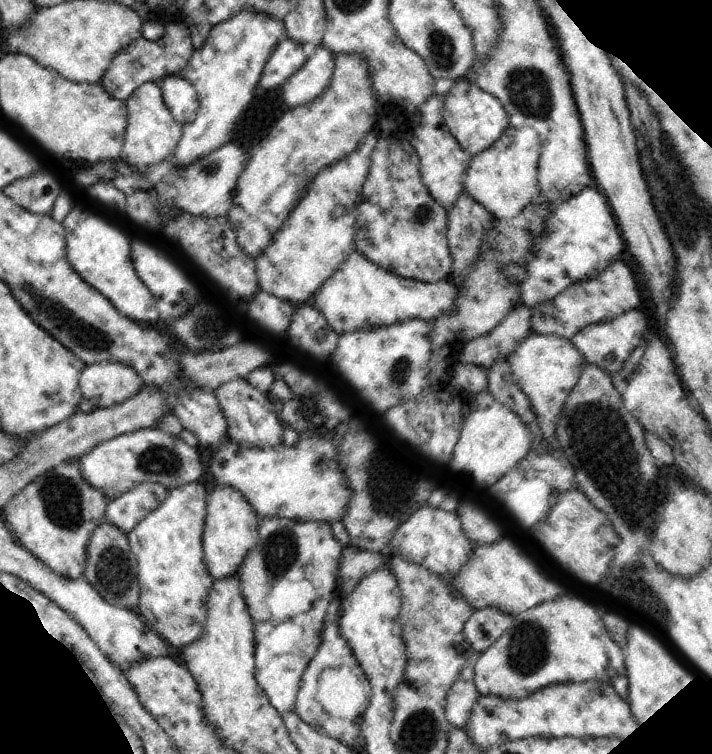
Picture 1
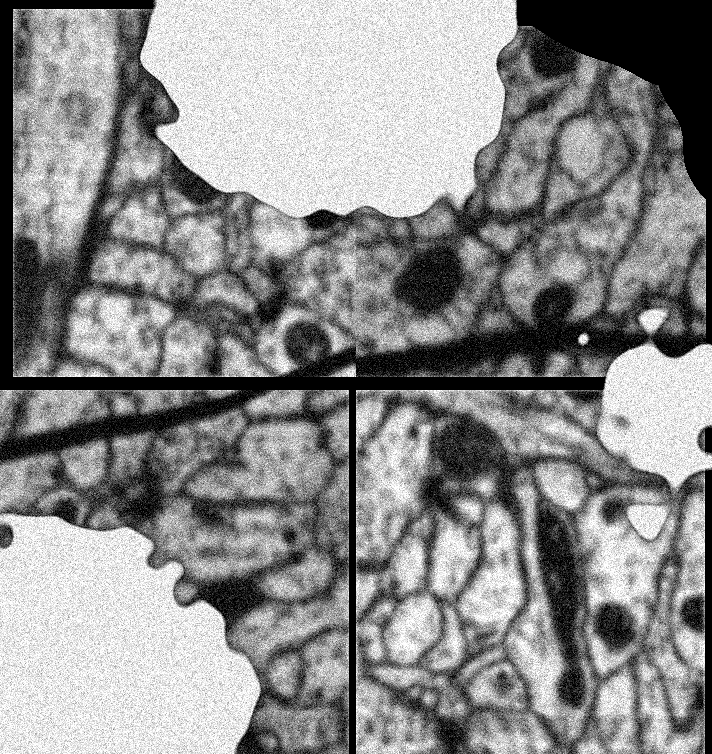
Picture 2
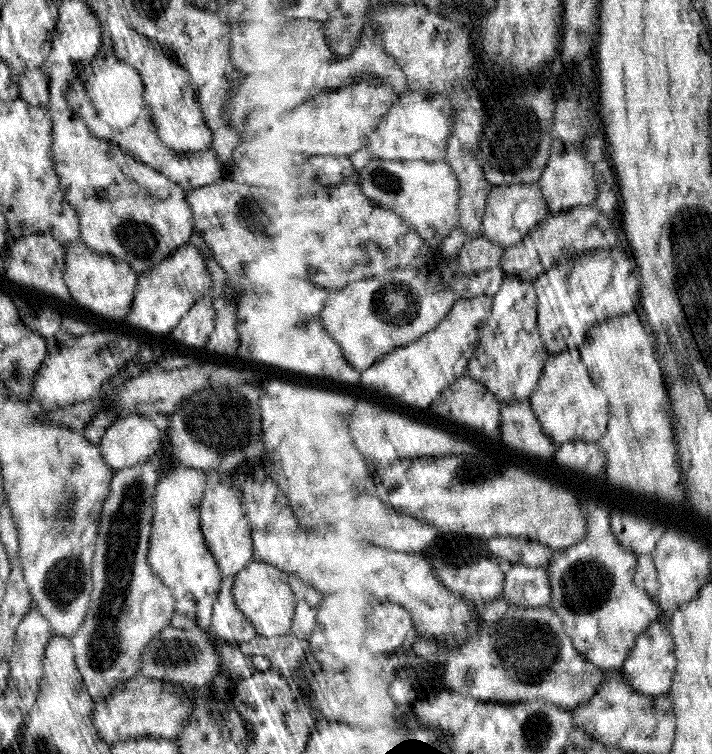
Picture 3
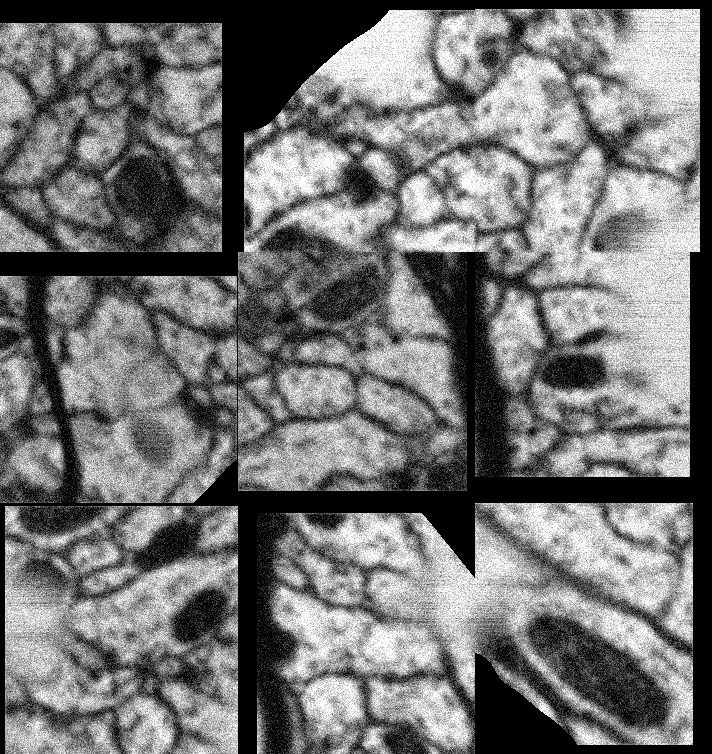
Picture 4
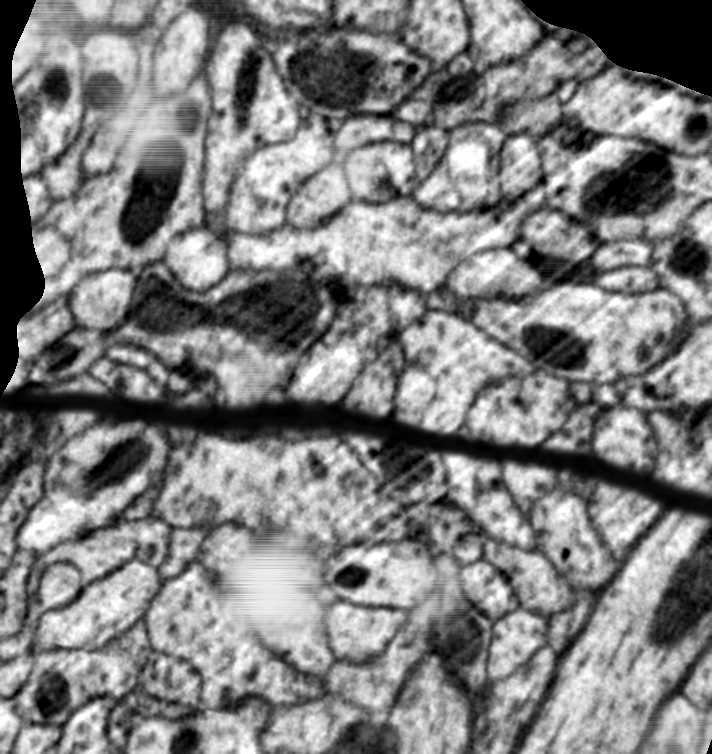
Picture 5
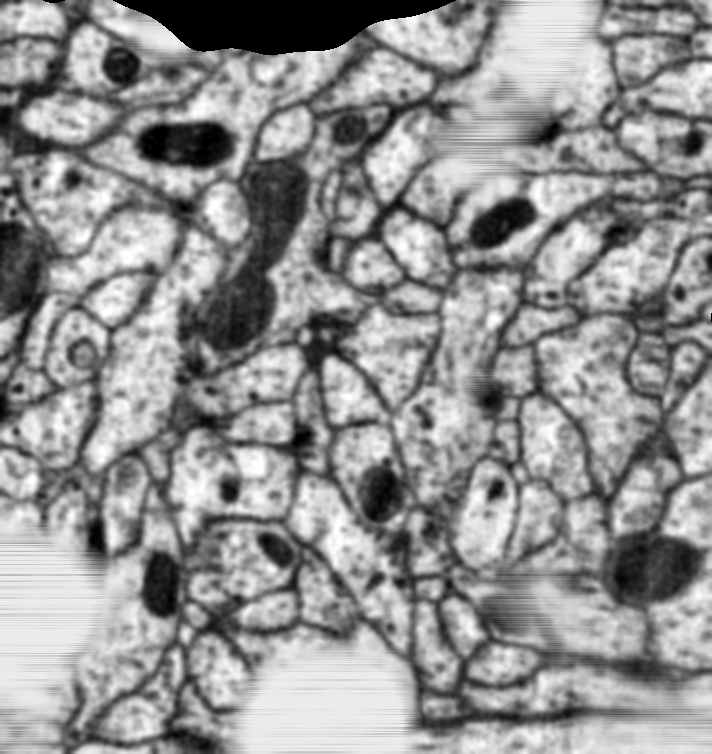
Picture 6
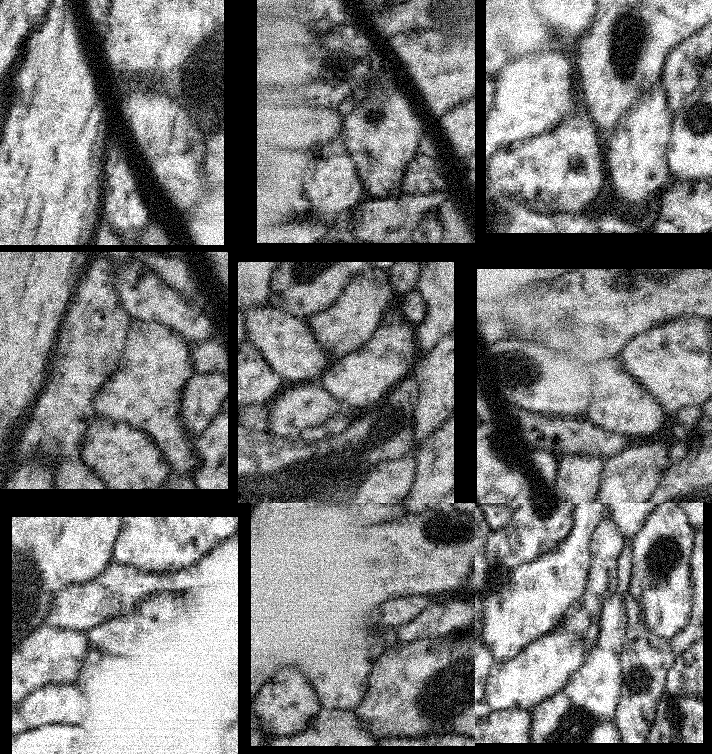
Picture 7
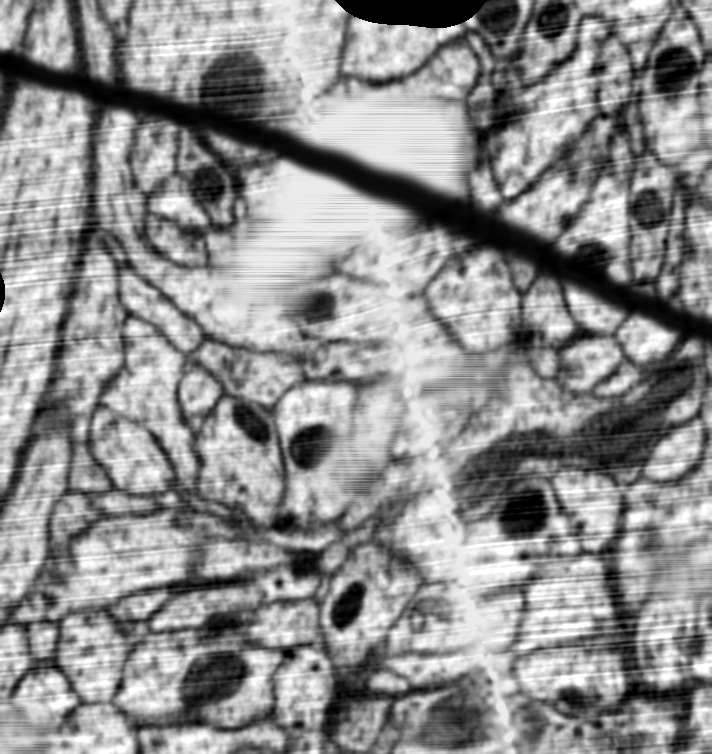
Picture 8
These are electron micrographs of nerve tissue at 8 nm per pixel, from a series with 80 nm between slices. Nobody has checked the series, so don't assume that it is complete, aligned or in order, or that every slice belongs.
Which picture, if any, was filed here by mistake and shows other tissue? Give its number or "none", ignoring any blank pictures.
none

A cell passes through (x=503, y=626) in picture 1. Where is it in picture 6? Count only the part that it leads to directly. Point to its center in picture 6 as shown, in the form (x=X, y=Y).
(x=648, y=367)

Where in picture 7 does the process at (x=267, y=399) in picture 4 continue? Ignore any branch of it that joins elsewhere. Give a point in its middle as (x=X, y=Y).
(x=420, y=179)

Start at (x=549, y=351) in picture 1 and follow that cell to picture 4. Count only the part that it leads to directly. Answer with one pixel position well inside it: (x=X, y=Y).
(x=110, y=123)

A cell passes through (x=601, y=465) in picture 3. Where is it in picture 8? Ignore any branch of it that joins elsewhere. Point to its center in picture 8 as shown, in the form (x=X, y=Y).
(x=135, y=463)

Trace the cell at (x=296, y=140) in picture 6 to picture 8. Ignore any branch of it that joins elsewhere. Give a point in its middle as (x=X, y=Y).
(x=680, y=451)

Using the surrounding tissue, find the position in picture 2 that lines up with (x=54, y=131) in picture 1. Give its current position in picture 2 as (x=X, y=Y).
(x=392, y=729)

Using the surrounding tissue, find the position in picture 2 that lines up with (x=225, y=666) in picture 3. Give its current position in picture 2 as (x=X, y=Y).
(x=450, y=701)

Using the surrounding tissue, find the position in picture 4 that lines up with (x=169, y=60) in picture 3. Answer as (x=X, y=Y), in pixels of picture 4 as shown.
(x=215, y=324)

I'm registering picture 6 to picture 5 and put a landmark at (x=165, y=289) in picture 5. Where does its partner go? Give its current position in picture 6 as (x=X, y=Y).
(x=261, y=196)

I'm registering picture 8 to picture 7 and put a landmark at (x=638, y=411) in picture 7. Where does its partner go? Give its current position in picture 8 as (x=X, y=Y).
(x=432, y=358)

